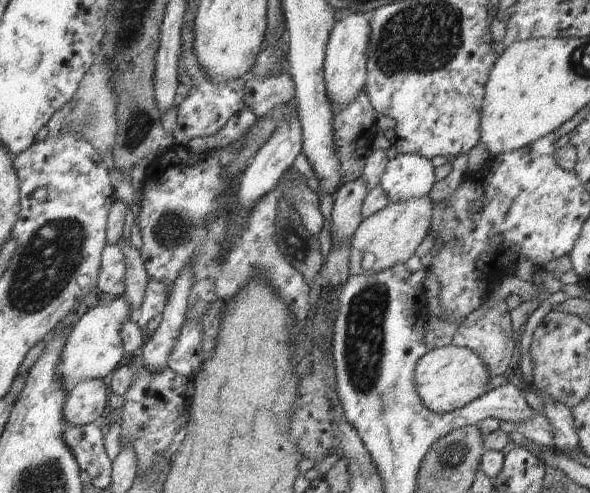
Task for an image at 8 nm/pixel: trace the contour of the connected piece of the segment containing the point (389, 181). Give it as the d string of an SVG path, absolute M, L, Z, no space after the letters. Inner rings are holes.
M400 154L390 160L379 186L390 202L428 196L434 180L432 162L416 154Z

